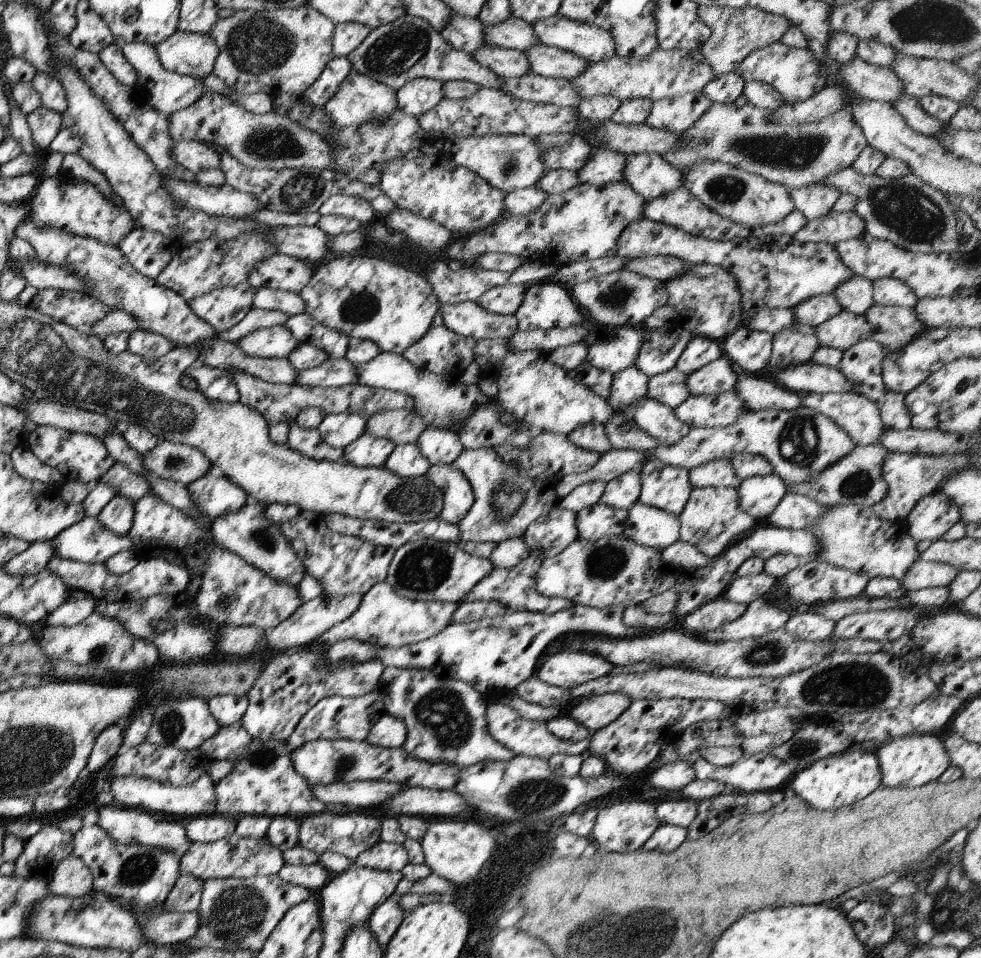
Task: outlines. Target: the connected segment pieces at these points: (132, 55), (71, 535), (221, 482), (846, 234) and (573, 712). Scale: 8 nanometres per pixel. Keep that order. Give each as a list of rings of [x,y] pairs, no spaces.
[[[146,42],[124,43],[121,45],[121,53],[135,70],[138,87],[147,95],[149,106],[165,116],[169,117],[174,112],[191,106],[205,91],[201,79],[163,70],[154,45]]]
[[[83,517],[79,522],[61,530],[53,542],[53,552],[59,558],[83,563],[101,562],[117,554],[130,551],[133,542],[127,535],[117,536],[103,528],[96,517]]]
[[[205,472],[186,488],[195,510],[209,522],[217,516],[239,512],[247,497],[246,492],[228,478],[213,478],[210,472]]]
[[[831,210],[827,216],[806,221],[793,235],[800,243],[827,243],[835,245],[843,240],[860,235],[864,232],[863,220],[854,211],[836,213]]]
[[[620,692],[605,693],[580,699],[571,709],[563,711],[577,724],[584,726],[591,734],[611,724],[626,708],[630,700]]]

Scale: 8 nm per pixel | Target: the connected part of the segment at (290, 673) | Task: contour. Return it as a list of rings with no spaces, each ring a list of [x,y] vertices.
[[[308,647],[274,653],[253,686],[247,690],[247,708],[239,723],[252,739],[285,743],[303,713],[323,697],[337,695],[353,698],[377,688],[384,669],[379,660],[367,660],[359,664],[343,660],[335,664],[325,664],[323,651],[308,650]]]

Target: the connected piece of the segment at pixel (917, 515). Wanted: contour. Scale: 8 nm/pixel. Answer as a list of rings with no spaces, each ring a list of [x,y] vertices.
[[[933,491],[915,503],[905,520],[909,536],[917,543],[939,540],[960,518],[958,508],[949,498],[939,491]]]

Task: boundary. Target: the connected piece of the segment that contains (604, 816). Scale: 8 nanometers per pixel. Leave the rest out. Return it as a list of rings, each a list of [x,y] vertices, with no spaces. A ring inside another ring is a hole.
[[[619,802],[619,804],[613,804],[613,806],[601,808],[601,810],[597,810],[595,824],[591,828],[588,839],[597,842],[597,846],[605,852],[637,850],[660,825],[655,814],[655,807],[649,802]]]

